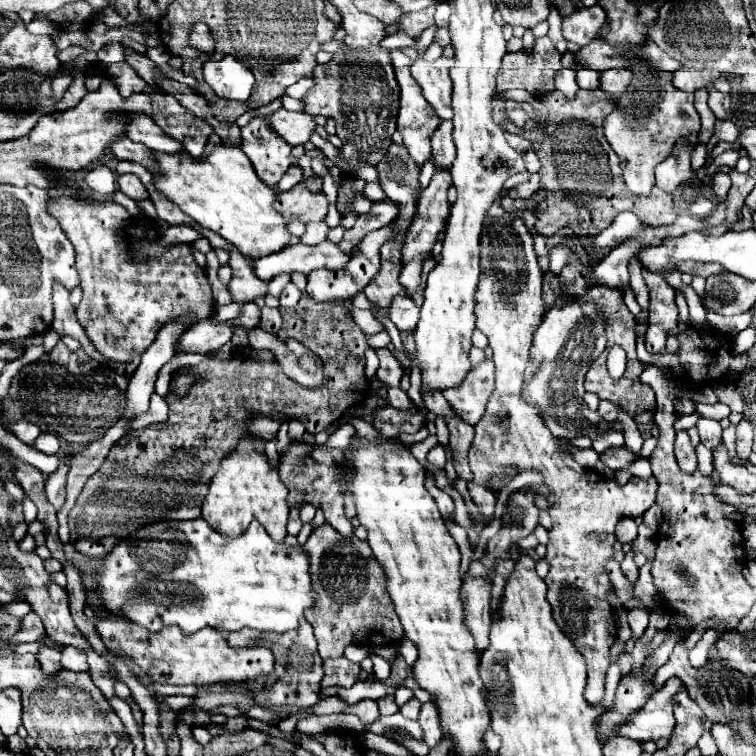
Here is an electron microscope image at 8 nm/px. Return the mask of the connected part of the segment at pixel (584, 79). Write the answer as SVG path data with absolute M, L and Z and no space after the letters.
M581 69L576 73L577 83L581 89L594 90L599 88L599 73L591 69Z

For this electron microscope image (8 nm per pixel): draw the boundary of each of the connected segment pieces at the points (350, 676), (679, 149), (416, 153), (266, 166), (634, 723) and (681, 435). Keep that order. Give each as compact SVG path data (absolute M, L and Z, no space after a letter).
M331 658L323 662L323 680L321 686L329 688L329 686L339 686L339 688L351 688L359 674L361 674L361 666L355 662L349 662L347 658Z
M681 138L675 142L673 152L667 160L663 160L657 168L655 168L655 178L657 178L657 186L669 194L675 194L675 190L693 180L695 174L691 170L691 152L693 152L693 144L687 138Z
M391 50L391 60L393 60L393 70L395 70L395 78L397 78L397 84L399 84L399 90L401 90L401 96L399 96L399 116L397 116L397 130L401 132L403 136L403 144L405 148L409 150L409 156L417 162L417 164L423 164L425 160L431 158L431 136L435 132L435 128L441 124L439 116L435 116L433 108L427 104L425 96L423 96L423 90L419 88L417 80L411 76L411 56L407 56L403 50Z
M255 116L247 126L241 128L241 150L251 160L255 172L259 172L259 178L271 186L275 186L291 166L291 146L279 138L275 130L271 130L269 116Z
M659 694L647 702L647 708L643 708L643 712L635 712L635 716L631 716L631 724L623 728L621 736L641 742L661 740L661 738L669 738L673 728L675 728L675 716L673 716L671 700L667 700L665 694Z
M685 430L677 432L675 456L677 456L677 464L683 472L695 472L697 470L697 454L695 454L695 448L691 446L691 440L689 440Z

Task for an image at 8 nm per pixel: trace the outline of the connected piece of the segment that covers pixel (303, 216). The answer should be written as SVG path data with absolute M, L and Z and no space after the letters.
M303 180L295 188L279 194L279 204L275 204L275 208L279 208L287 216L287 220L301 220L305 224L325 220L329 200L323 190L311 192L307 184L309 180Z

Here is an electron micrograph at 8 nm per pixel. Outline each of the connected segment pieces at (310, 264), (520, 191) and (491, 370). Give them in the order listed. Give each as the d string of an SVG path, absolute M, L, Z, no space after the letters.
M325 240L321 244L315 246L307 246L307 244L293 244L287 246L271 256L259 258L253 264L253 272L261 278L261 280L271 280L273 276L281 274L281 272L303 272L309 274L311 270L317 268L327 268L327 270L341 270L347 266L347 262L351 260L351 256L359 250L359 244L353 246L351 252L343 252L339 248L337 242Z
M538 173L530 175L527 182L523 182L512 188L509 193L513 198L529 198L540 189L541 176Z
M485 358L477 368L469 370L463 384L445 388L443 396L461 420L475 426L483 416L483 400L491 396L495 384L495 364Z

